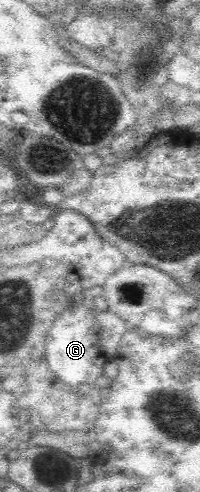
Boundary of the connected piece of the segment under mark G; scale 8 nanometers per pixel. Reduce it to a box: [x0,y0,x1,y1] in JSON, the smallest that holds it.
[45,307,105,385]

